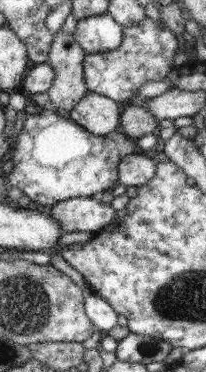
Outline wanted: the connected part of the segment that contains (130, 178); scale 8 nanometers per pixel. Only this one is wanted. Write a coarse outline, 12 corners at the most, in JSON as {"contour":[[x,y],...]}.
{"contour":[[137,153],[120,161],[119,183],[139,189],[154,179],[158,164]]}

